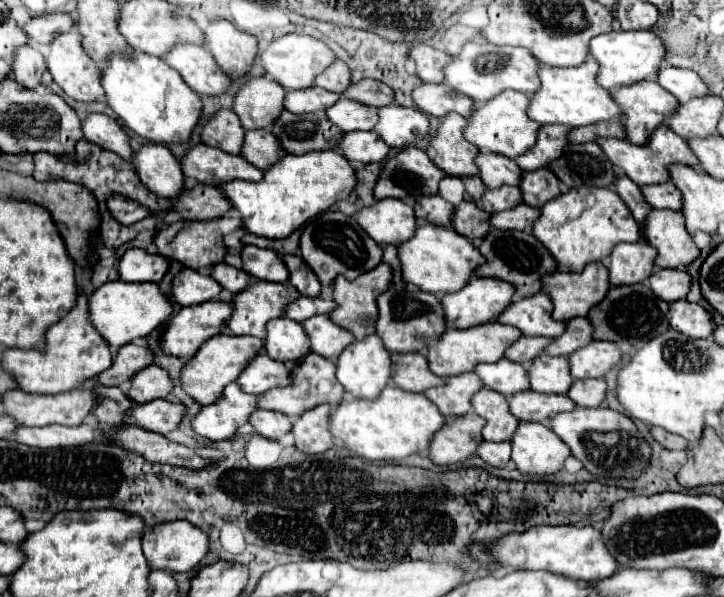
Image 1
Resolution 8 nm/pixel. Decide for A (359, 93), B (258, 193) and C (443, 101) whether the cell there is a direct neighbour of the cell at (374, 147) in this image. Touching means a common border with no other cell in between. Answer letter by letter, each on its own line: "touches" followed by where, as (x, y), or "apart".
A: apart
B: touches (346, 158)
C: apart

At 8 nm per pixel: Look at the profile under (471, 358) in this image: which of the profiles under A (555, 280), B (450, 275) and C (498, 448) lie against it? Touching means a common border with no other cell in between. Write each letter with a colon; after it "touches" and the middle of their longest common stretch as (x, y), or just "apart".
A: apart
B: apart
C: apart

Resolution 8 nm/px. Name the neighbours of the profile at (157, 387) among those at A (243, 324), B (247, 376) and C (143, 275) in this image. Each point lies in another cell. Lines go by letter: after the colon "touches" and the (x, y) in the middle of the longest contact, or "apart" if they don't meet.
A: apart
B: apart
C: apart

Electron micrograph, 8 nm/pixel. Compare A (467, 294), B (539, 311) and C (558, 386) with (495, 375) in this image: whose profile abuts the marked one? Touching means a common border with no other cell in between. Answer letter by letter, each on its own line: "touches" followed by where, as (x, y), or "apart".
A: apart
B: apart
C: touches (528, 376)

